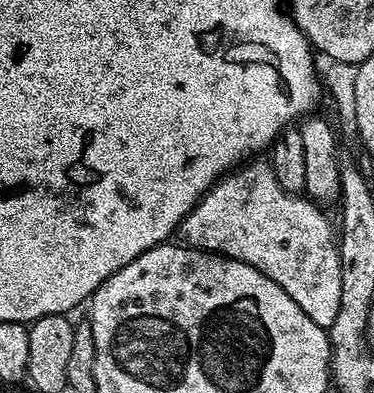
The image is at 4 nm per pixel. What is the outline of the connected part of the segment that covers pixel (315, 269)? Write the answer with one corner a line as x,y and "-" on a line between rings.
249,160
220,178
210,190
191,208
189,215
179,227
179,238
184,245
194,250
207,250
211,254
222,254
243,264
251,264
263,276
275,280
315,324
329,327
339,312
339,292
343,292
341,257
337,251
338,239
335,226
329,223
318,203
305,196
291,196
279,186
279,180
268,161

